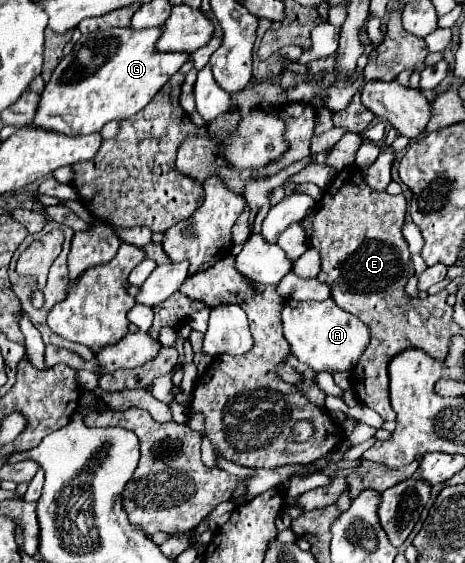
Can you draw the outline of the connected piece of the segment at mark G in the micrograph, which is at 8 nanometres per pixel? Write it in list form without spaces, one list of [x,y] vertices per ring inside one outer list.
[[[162,26],[146,28],[146,30],[108,28],[82,36],[74,44],[74,50],[68,56],[64,56],[62,62],[52,72],[50,82],[40,94],[36,116],[28,126],[46,128],[50,132],[58,132],[66,136],[84,136],[84,134],[100,132],[102,126],[110,120],[130,118],[136,112],[140,112],[154,98],[154,94],[170,80],[170,76],[178,72],[180,66],[188,60],[188,54],[184,52],[166,52],[166,54],[156,52],[154,44],[160,38],[160,34],[162,34]]]

